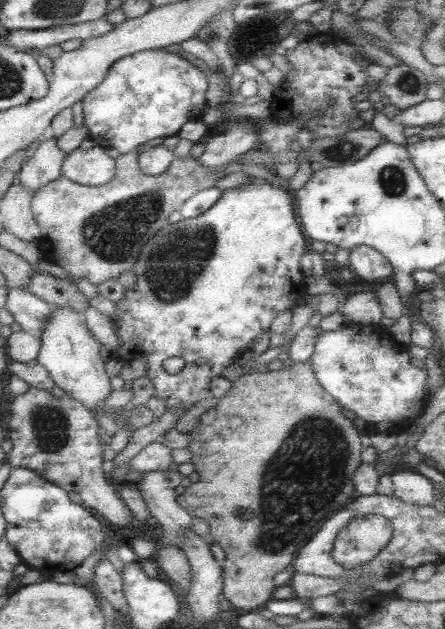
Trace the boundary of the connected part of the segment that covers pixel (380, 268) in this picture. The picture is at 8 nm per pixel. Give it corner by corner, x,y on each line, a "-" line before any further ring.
361,245
350,250
347,265
358,277
366,281
376,281
393,273
392,266
383,254
371,247

